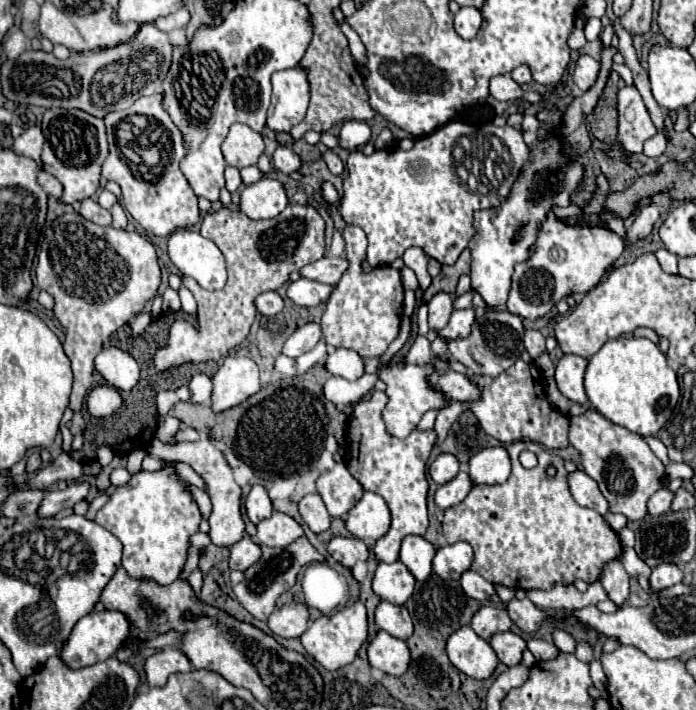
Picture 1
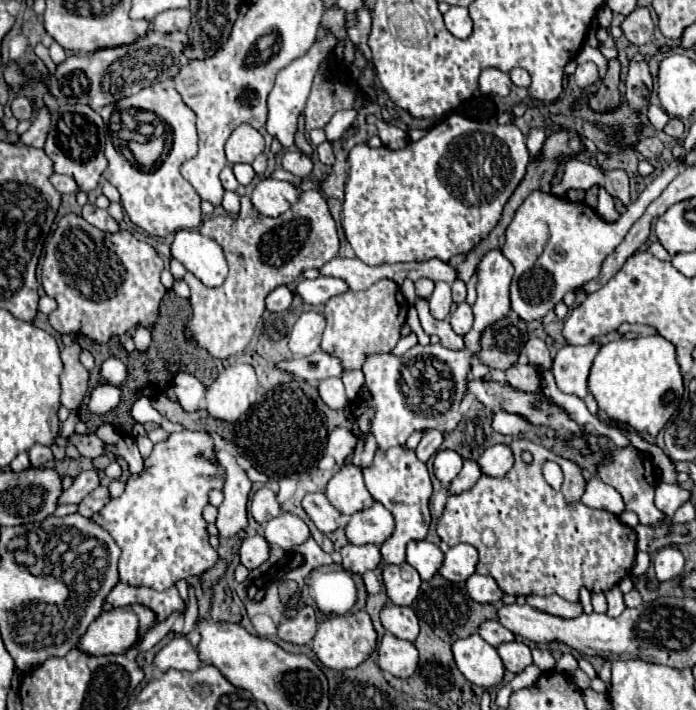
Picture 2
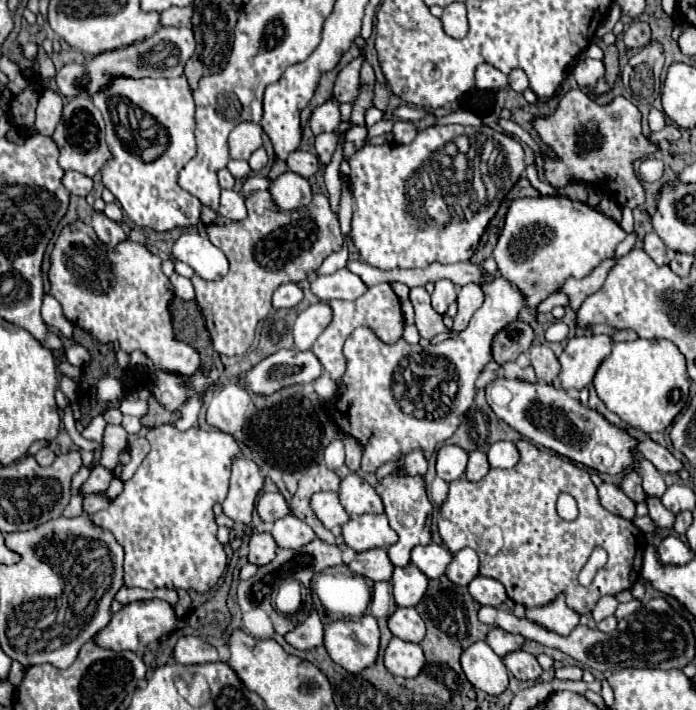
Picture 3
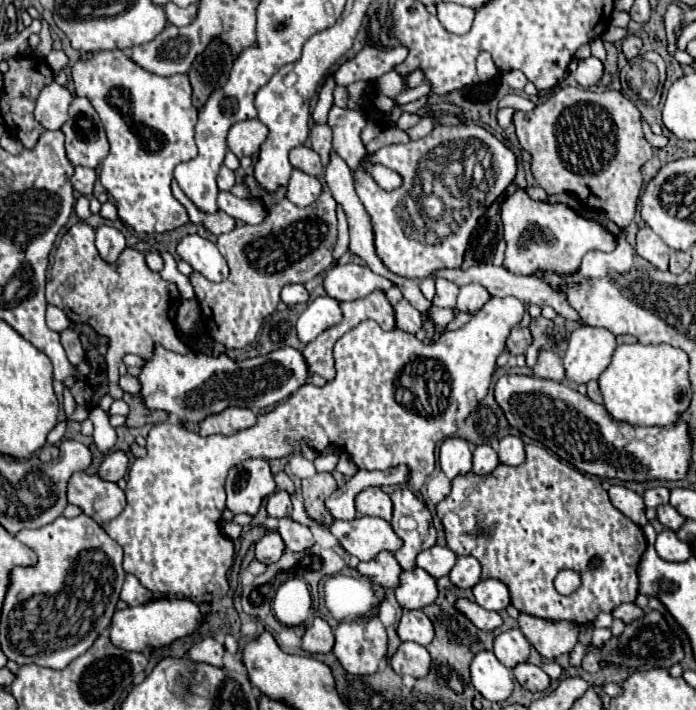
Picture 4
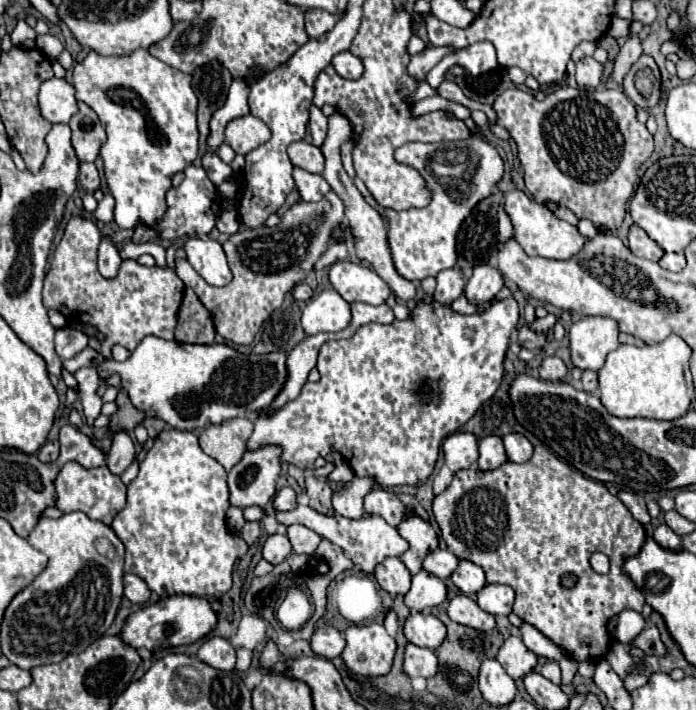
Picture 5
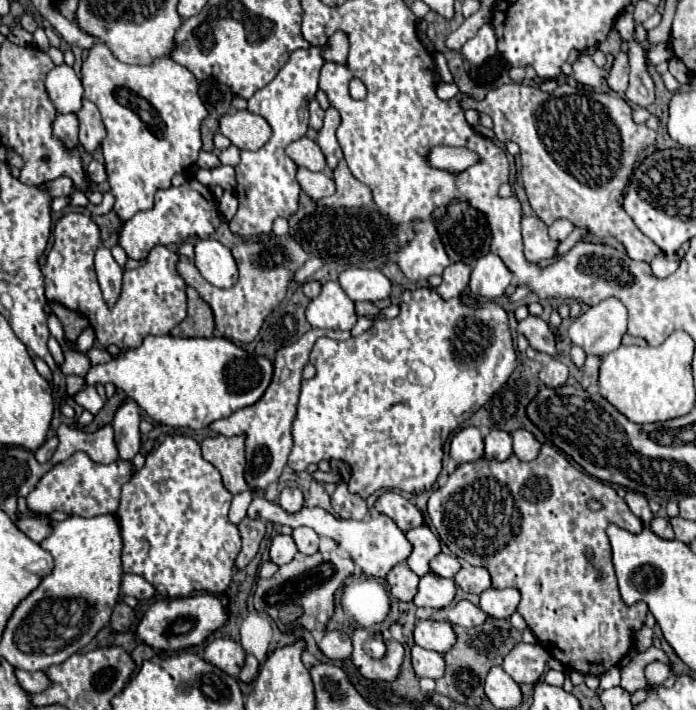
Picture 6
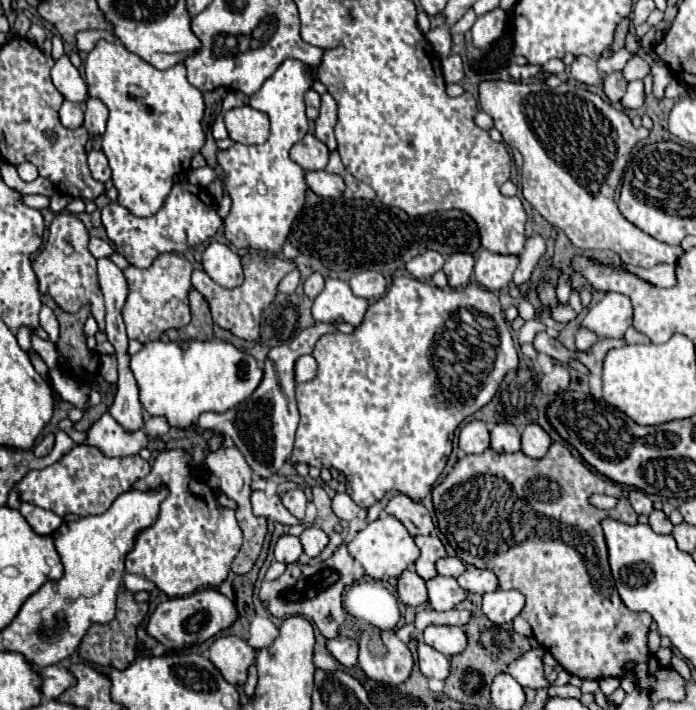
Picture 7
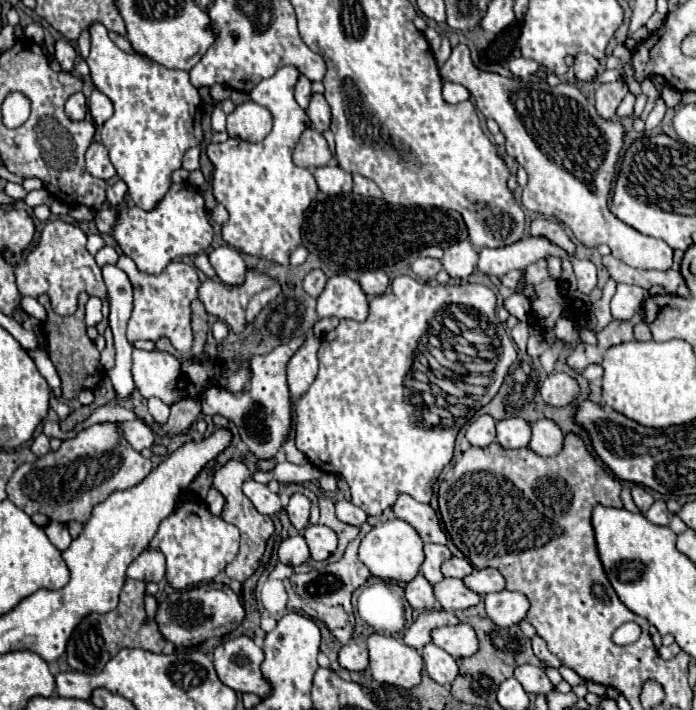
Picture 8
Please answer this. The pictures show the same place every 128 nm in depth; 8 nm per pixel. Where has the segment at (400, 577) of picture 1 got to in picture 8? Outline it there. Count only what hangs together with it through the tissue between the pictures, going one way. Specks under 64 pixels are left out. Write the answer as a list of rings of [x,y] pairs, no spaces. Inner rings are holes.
[[[444,578],[434,584],[434,594],[442,610],[466,610],[480,602],[480,594],[468,590],[460,578]]]

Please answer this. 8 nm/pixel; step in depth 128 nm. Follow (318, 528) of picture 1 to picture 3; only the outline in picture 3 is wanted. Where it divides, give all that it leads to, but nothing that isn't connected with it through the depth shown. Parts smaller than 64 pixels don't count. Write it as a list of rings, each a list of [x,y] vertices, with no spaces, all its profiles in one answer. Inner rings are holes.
[[[318,492],[312,496],[312,508],[316,516],[322,520],[322,524],[330,530],[338,530],[342,524],[350,520],[348,512],[344,510],[340,502],[338,492]]]

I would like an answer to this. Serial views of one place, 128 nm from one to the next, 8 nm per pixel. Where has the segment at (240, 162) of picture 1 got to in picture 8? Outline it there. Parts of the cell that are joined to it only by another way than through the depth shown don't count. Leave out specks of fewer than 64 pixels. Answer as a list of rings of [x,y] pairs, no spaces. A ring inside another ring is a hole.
[[[248,100],[234,108],[228,116],[228,134],[248,142],[264,140],[272,130],[272,114],[268,108]]]

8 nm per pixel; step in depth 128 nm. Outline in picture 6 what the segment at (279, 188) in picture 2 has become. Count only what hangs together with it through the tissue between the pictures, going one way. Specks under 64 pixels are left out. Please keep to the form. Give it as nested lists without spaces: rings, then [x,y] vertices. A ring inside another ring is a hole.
[[[298,168],[296,174],[302,190],[312,198],[312,200],[322,200],[326,196],[332,196],[336,192],[334,180],[324,174],[324,172],[312,172],[308,168]]]

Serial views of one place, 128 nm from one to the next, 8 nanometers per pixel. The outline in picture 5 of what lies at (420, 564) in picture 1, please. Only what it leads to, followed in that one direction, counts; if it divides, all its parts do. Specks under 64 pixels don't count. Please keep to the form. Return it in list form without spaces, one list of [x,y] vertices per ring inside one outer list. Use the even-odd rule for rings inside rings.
[[[436,550],[432,552],[426,560],[424,560],[424,570],[442,578],[442,580],[448,580],[452,576],[452,572],[456,570],[458,566],[458,558],[450,552],[450,550]]]

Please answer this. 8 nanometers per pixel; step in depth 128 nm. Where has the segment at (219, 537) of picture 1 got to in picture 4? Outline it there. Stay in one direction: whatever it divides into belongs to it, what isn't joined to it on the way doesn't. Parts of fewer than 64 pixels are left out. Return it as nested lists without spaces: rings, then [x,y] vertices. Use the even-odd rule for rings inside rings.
[[[248,458],[236,464],[228,472],[226,494],[228,494],[228,510],[234,514],[256,514],[262,506],[262,500],[276,490],[274,474],[270,472],[268,460]]]

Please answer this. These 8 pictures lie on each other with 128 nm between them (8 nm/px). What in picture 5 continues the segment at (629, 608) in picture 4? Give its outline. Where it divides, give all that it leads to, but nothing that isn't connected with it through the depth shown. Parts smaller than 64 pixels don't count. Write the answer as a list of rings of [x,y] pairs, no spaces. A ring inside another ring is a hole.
[[[624,610],[618,614],[616,638],[620,642],[632,642],[632,640],[636,640],[636,634],[640,634],[640,630],[644,630],[644,626],[646,626],[646,620],[642,618],[642,614]]]

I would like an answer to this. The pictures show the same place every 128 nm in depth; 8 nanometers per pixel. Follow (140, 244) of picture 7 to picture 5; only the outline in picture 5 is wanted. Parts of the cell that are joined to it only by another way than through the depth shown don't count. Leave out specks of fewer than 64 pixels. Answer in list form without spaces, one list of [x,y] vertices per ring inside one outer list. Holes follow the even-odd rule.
[[[188,166],[184,170],[186,178],[184,182],[178,186],[178,188],[170,188],[168,194],[166,194],[166,214],[160,222],[156,224],[162,224],[160,226],[148,226],[144,222],[140,222],[136,228],[134,228],[134,236],[132,236],[132,242],[134,244],[144,244],[144,242],[150,242],[150,240],[176,240],[176,238],[192,238],[192,236],[208,236],[210,230],[216,226],[216,218],[220,214],[220,198],[218,198],[218,190],[216,186],[208,180],[204,168],[196,168],[196,166]]]

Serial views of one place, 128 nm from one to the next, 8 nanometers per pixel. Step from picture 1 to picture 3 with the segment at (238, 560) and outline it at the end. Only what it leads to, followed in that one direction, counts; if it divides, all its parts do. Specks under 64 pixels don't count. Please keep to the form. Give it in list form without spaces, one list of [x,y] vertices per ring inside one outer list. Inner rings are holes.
[[[264,532],[264,534],[252,534],[250,536],[250,554],[248,554],[248,562],[256,564],[256,566],[264,566],[268,562],[272,562],[272,558],[276,556],[276,540],[272,538],[272,534]]]

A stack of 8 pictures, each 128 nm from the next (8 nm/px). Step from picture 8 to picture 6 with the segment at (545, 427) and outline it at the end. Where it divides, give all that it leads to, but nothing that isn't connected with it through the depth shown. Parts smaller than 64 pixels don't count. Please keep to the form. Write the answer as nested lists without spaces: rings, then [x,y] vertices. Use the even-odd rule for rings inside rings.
[[[524,428],[516,430],[512,432],[512,438],[514,438],[514,454],[520,460],[532,460],[540,454],[542,442],[530,430],[524,430]]]

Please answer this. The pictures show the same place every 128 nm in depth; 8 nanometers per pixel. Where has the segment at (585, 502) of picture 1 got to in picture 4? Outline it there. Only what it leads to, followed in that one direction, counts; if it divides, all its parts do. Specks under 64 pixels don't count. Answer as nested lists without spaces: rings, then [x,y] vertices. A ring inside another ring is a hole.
[[[612,486],[612,488],[608,490],[608,494],[610,494],[612,504],[614,504],[622,514],[626,514],[634,524],[638,524],[638,526],[648,524],[648,520],[646,520],[646,516],[644,516],[644,500],[642,500],[640,494],[632,492],[632,490],[624,488],[624,486]]]

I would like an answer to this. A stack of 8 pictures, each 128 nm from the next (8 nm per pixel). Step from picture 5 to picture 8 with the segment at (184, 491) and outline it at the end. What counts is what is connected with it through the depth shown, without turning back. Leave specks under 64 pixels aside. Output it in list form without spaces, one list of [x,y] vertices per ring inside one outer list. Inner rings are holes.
[[[186,500],[172,516],[168,516],[160,524],[160,530],[152,538],[150,548],[158,548],[164,552],[166,578],[174,588],[182,590],[192,584],[210,582],[218,572],[222,572],[226,564],[236,558],[238,540],[240,540],[240,532],[236,526],[224,522],[218,516],[212,516],[202,500],[200,502]]]

